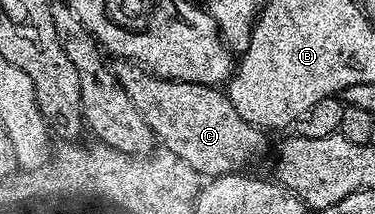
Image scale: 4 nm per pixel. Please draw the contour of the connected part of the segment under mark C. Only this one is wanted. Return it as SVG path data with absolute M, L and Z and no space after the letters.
M128 61L114 62L112 69L127 97L131 97L131 105L139 109L160 146L198 176L232 175L264 157L269 147L269 139L265 136L268 134L245 121L224 90L207 83L161 79L138 63Z

